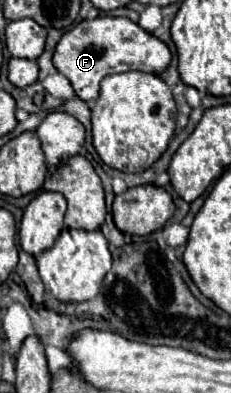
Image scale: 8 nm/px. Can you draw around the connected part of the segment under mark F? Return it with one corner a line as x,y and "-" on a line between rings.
99,16
95,20
83,20
75,28
71,28
63,38
57,42
53,64
55,68
73,82
75,94
89,102
99,96
99,82
107,74
127,72
127,70
141,70
151,74
161,74
171,62
169,48
155,38
153,34
145,32
139,24
131,22
129,18
115,18
115,16

